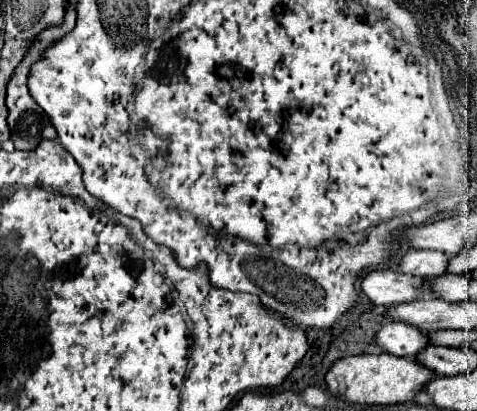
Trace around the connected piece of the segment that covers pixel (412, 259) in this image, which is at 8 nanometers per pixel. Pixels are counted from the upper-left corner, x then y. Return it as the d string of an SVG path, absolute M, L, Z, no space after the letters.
M411 249L403 261L401 261L401 271L407 275L443 275L447 270L451 255L445 255L441 251L433 249Z

